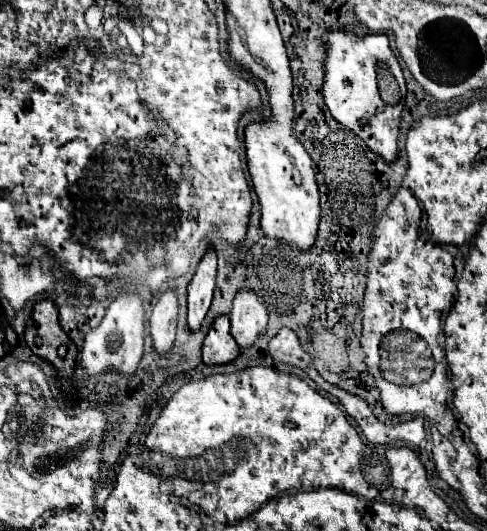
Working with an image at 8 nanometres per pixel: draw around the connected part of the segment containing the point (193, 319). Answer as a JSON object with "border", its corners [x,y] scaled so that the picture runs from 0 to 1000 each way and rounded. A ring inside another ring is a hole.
{"border":[[[427,471],[386,539],[386,621],[407,625],[431,580],[444,539],[444,475]]]}

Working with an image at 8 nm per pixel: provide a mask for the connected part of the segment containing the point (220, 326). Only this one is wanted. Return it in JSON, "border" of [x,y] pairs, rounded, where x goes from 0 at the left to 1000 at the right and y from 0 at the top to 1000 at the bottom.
{"border":[[[452,595],[439,603],[419,652],[415,652],[415,678],[423,689],[439,685],[468,685],[493,667],[485,640],[472,633],[468,621],[468,595]]]}

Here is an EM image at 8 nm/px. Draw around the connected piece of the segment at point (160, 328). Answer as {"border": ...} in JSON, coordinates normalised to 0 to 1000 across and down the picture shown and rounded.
{"border":[[[341,546],[308,595],[308,633],[324,667],[341,667],[357,648],[361,629],[361,595],[366,595],[366,569],[353,546]]]}

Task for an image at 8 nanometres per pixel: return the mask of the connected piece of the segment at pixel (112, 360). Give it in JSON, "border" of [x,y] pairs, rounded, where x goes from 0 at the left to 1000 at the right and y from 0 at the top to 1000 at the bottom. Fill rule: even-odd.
{"border":[[[251,554],[242,557],[218,584],[205,614],[185,621],[172,633],[172,648],[164,659],[164,689],[181,708],[214,704],[222,697],[275,708],[283,682],[296,663],[296,580],[283,554]]]}

